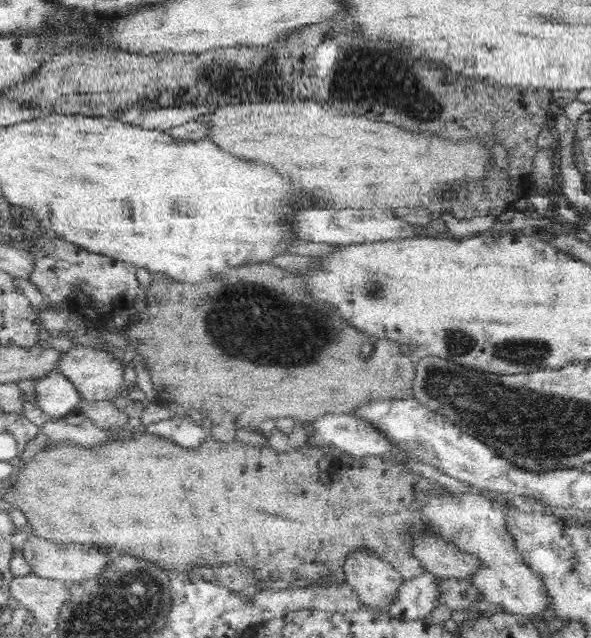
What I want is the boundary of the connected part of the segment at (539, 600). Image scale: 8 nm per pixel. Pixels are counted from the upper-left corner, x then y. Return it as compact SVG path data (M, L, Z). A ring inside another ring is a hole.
M477 489L452 496L430 494L420 499L422 513L432 519L432 524L436 525L436 532L441 538L458 545L460 549L476 553L482 559L484 568L469 580L480 589L480 593L484 593L484 600L499 605L512 614L528 617L546 614L550 606L554 608L546 583L524 564L521 556L513 548L512 538L505 529L503 501L492 501Z

